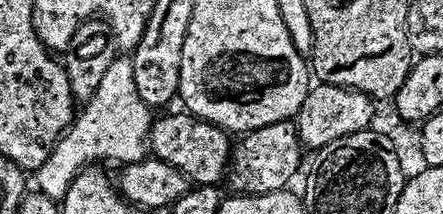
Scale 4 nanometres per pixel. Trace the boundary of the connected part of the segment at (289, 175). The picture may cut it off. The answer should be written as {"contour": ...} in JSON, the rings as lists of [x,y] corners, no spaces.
{"contour":[[[282,120],[255,128],[252,132],[242,133],[234,141],[226,167],[226,183],[231,183],[239,194],[260,196],[263,192],[278,192],[296,179],[295,171],[303,155],[305,152],[299,143],[294,123]]]}

